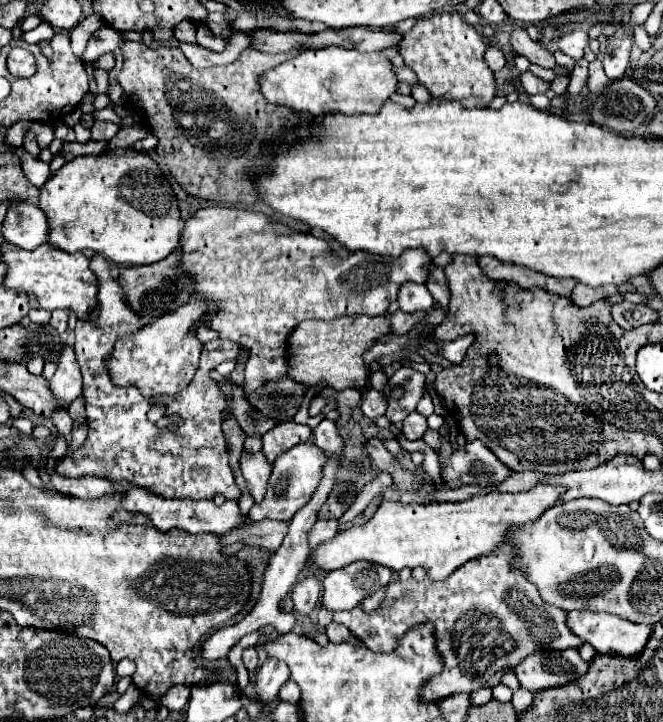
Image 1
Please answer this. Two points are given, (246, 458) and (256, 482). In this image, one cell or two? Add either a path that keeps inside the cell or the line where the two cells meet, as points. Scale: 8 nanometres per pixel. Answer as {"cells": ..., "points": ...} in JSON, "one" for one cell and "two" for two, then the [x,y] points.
{"cells":"one","points":[[251,470]]}

